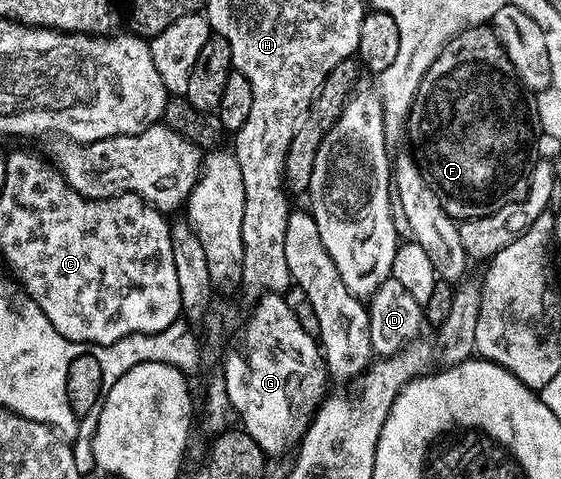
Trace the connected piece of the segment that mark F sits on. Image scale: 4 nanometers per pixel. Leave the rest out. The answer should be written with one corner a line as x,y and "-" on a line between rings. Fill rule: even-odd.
490,25
469,27
448,40
436,61
432,61
428,73
424,73
408,116
408,147
424,181
428,181
432,193
440,197
440,205
454,220
488,217
504,209
504,205
520,201
528,193
528,181
536,162
536,123
526,98
528,92

